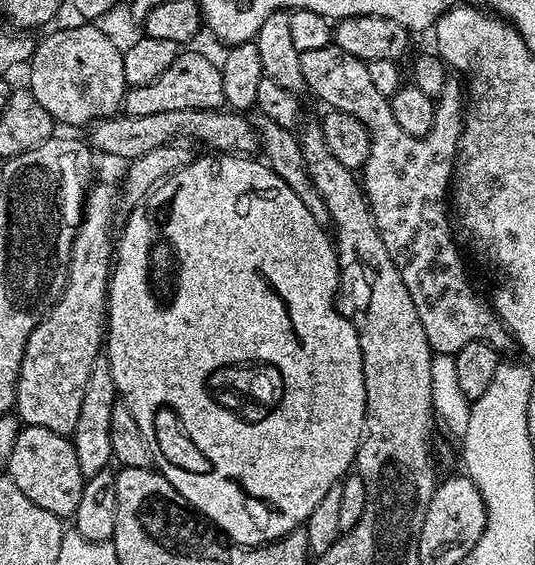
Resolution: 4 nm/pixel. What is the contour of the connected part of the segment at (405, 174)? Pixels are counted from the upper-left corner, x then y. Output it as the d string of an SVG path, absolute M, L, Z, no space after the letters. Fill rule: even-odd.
M335 45L302 51L300 60L305 88L312 90L325 103L325 108L358 117L370 133L370 153L362 168L364 196L378 225L382 245L386 245L386 253L390 253L394 265L400 268L402 285L410 292L414 309L418 309L418 321L426 329L426 341L430 341L433 352L455 357L458 349L470 345L470 341L482 341L495 351L507 352L514 340L508 328L496 318L485 296L483 299L472 288L450 222L450 184L458 162L466 110L461 80L447 79L440 96L434 100L434 125L430 125L430 133L414 137L398 129L398 121L394 121L388 104L389 96L378 93L370 82L367 63L350 57L346 49Z

